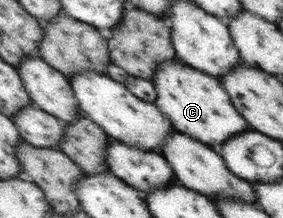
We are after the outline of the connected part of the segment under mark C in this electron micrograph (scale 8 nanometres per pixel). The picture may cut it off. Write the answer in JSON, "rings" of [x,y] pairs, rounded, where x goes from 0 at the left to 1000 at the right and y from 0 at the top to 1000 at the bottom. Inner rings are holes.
{"rings":[[[633,271],[576,284],[558,317],[537,372],[555,422],[544,477],[604,550],[618,601],[763,683],[823,619],[855,615],[866,592],[880,592],[767,353],[696,326]]]}

